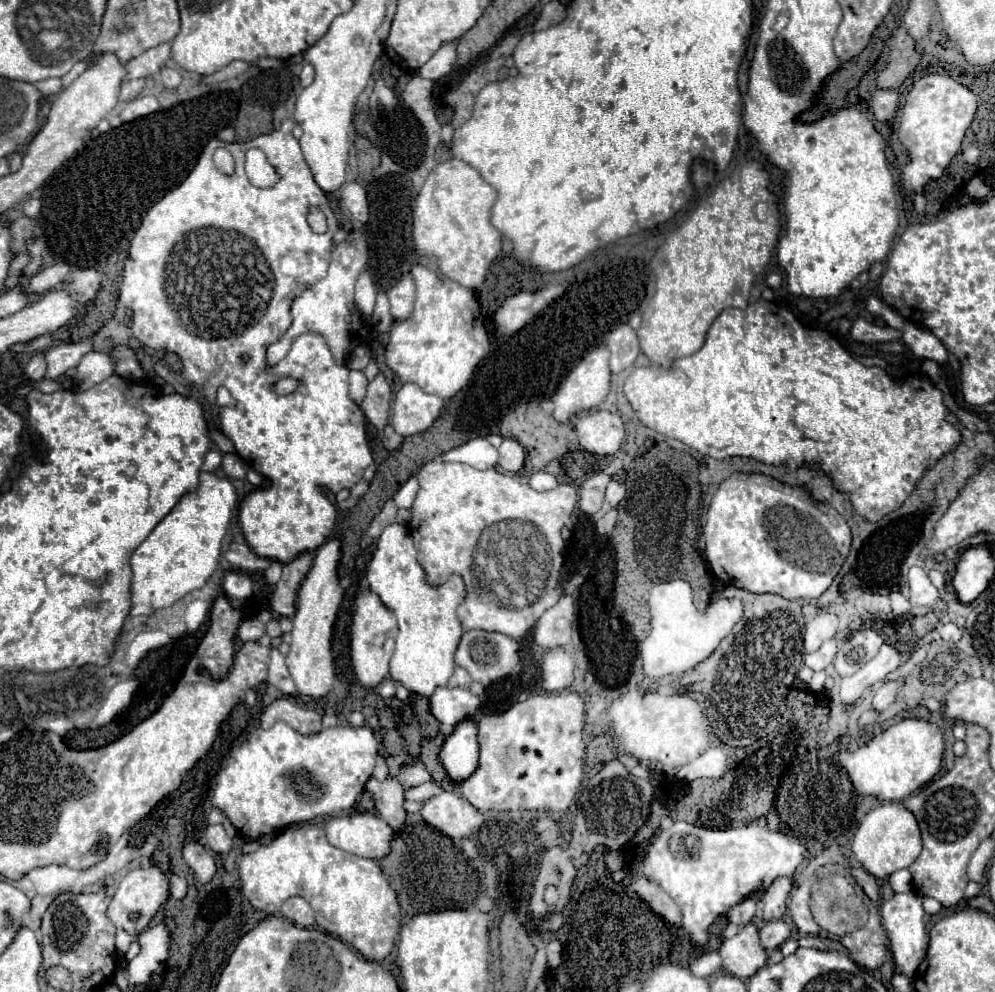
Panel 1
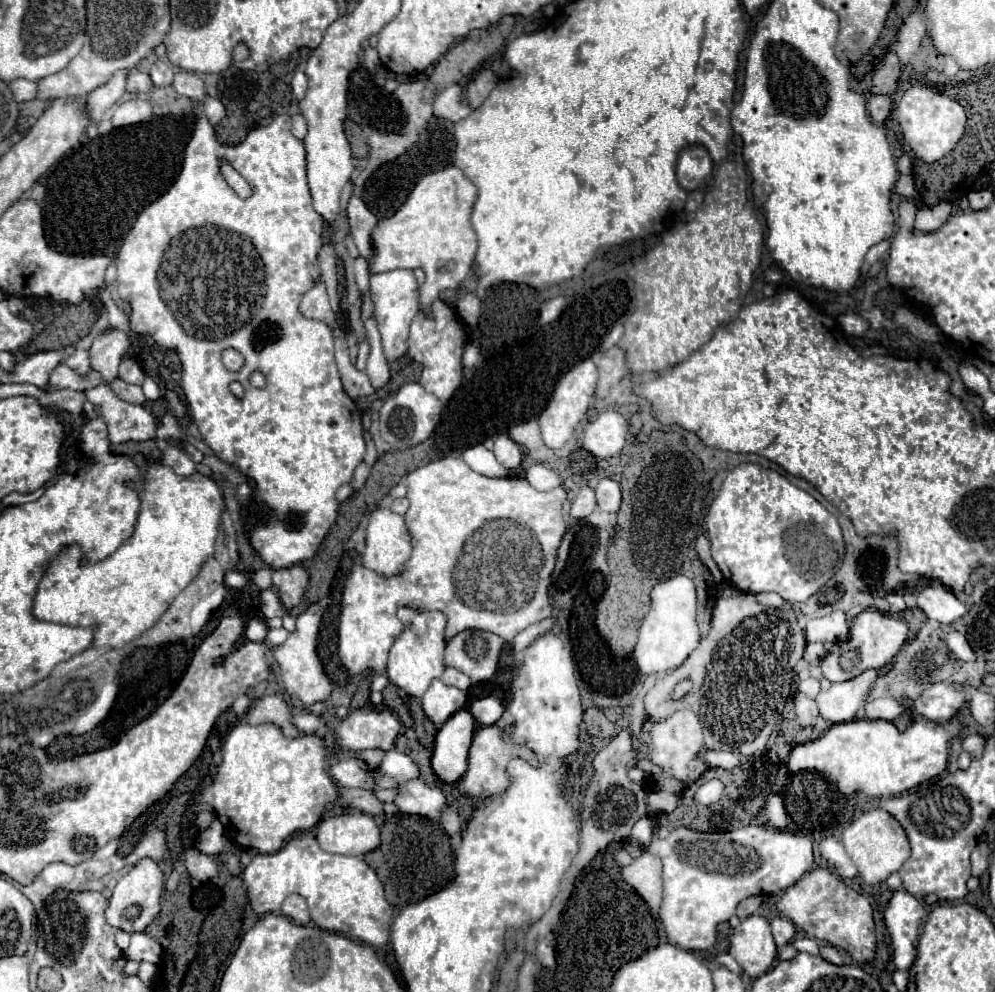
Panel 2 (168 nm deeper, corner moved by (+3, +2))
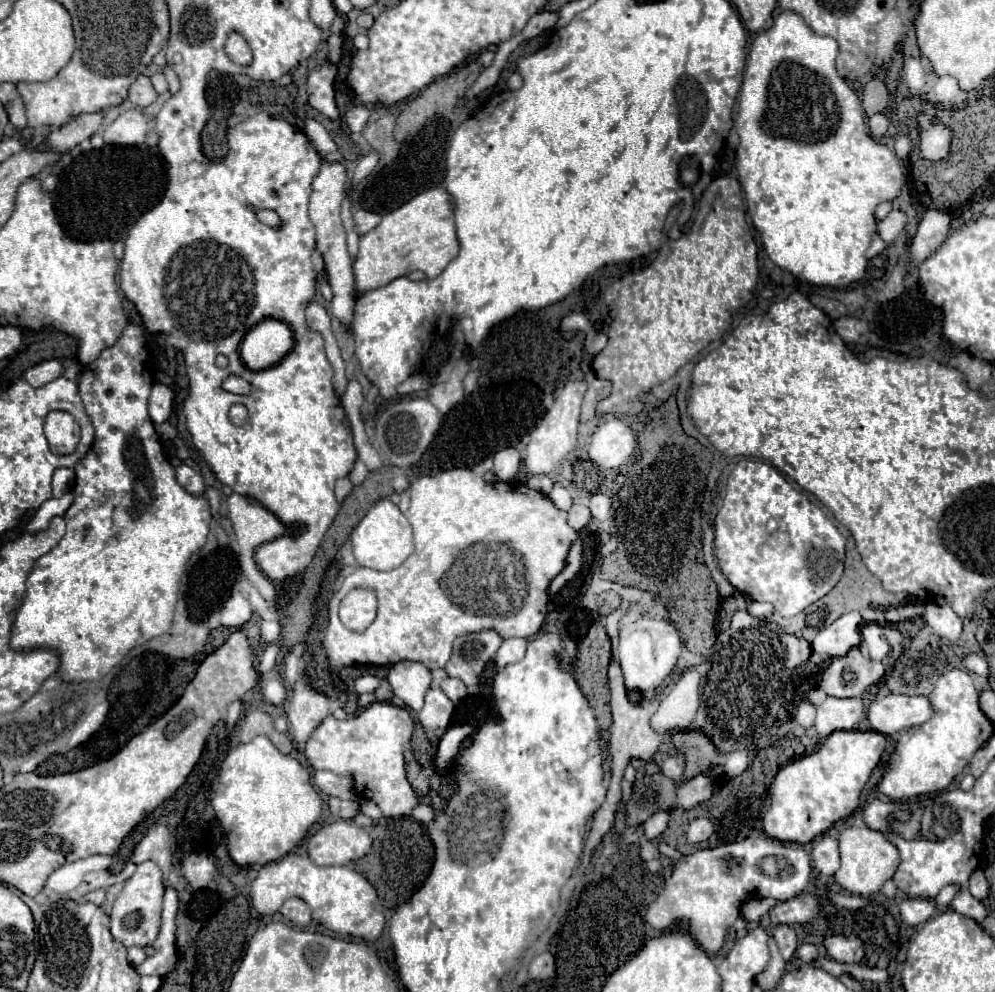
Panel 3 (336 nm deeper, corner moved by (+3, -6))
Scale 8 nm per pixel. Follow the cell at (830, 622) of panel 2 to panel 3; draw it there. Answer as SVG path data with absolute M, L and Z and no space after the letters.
M848 612L840 616L834 624L820 630L812 642L812 650L822 656L844 656L850 648L862 642L860 626L862 616L858 612Z

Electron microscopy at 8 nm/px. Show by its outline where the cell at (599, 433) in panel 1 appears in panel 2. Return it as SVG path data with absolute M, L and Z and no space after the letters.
M606 410L586 426L584 448L598 458L616 456L626 446L626 436L628 436L626 418L616 410Z

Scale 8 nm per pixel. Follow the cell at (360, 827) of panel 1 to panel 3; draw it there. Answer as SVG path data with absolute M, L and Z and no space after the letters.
M336 820L308 838L308 854L318 866L348 864L364 858L370 848L370 834L350 820Z

